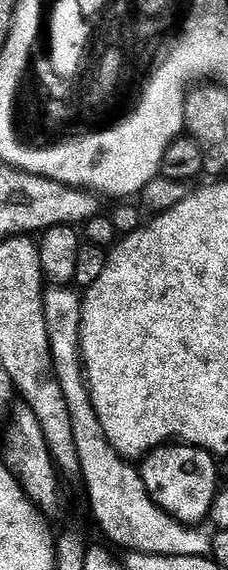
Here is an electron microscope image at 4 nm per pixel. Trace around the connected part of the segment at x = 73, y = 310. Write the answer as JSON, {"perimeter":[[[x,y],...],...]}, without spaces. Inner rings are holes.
{"perimeter":[[[59,283],[54,287],[56,289],[48,288],[44,292],[43,306],[53,355],[53,367],[64,392],[65,402],[68,403],[69,415],[72,416],[73,437],[76,439],[77,451],[80,455],[81,481],[85,483],[85,493],[95,493],[95,501],[99,501],[99,513],[103,513],[107,521],[115,521],[115,529],[119,529],[119,533],[127,533],[127,537],[131,537],[131,533],[143,533],[143,541],[147,541],[147,545],[159,545],[159,549],[191,549],[191,539],[195,533],[186,528],[175,529],[175,537],[159,537],[167,521],[163,521],[159,513],[155,513],[155,521],[151,521],[151,513],[147,513],[147,509],[151,509],[154,499],[147,492],[142,472],[136,466],[135,469],[131,466],[134,464],[124,460],[111,446],[105,431],[101,429],[101,419],[91,402],[91,390],[83,364],[79,330],[83,298],[78,292],[75,294],[66,284]],[[147,521],[151,521],[151,529],[155,529],[155,533],[147,533]]]}

